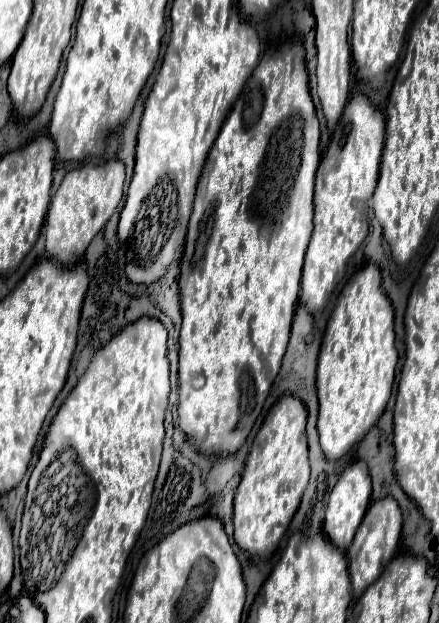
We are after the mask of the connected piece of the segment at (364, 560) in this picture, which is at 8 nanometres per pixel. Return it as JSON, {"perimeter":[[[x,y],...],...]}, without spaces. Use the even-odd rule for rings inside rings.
{"perimeter":[[[387,496],[383,500],[375,500],[369,506],[369,510],[353,538],[353,544],[347,550],[353,596],[359,598],[365,592],[365,588],[379,578],[379,574],[383,572],[383,568],[387,566],[387,562],[393,558],[393,554],[397,550],[399,534],[401,534],[401,510],[399,510],[397,502],[391,496]]]}

